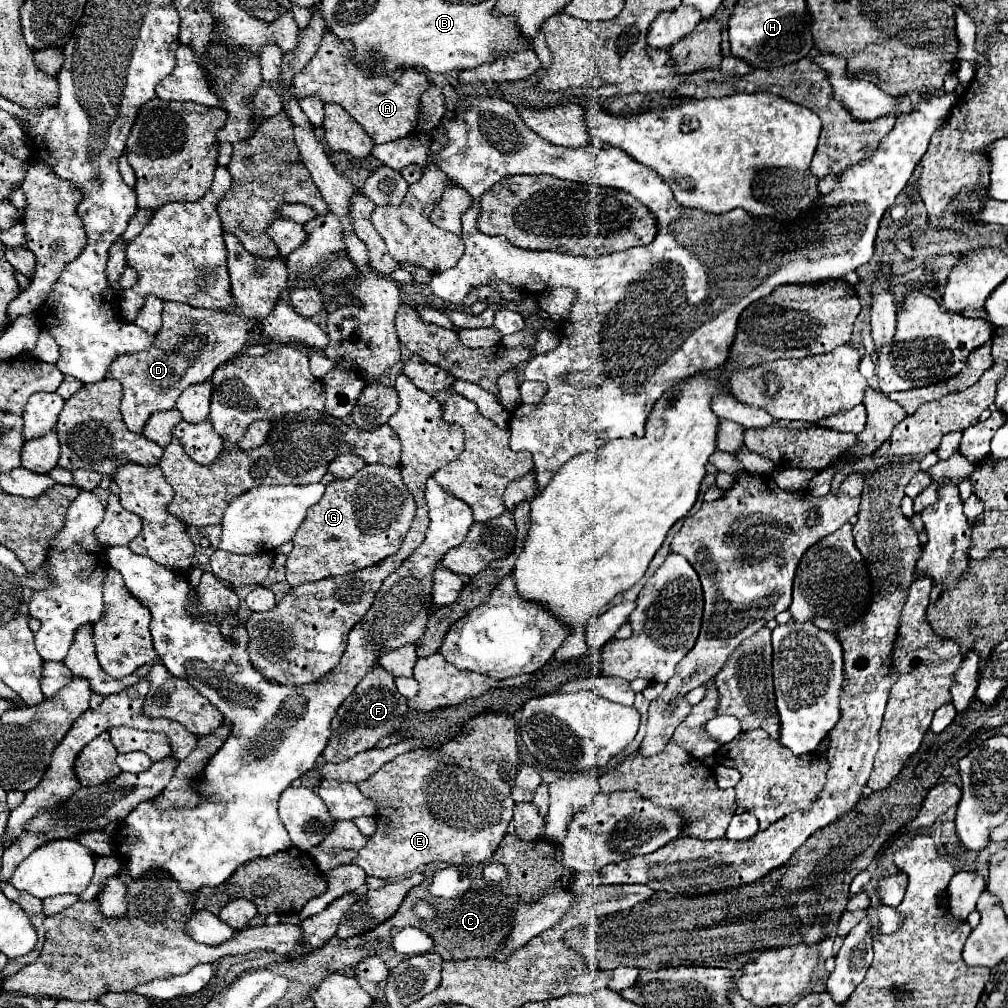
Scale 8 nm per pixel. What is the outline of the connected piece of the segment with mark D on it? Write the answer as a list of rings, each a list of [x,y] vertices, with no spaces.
[[[225,232],[223,238],[227,246],[231,292],[237,300],[237,310],[227,314],[217,310],[191,308],[181,302],[165,302],[163,324],[155,334],[155,342],[143,352],[119,354],[105,374],[105,378],[115,378],[121,382],[121,416],[125,426],[135,434],[141,434],[153,412],[175,408],[179,394],[187,386],[209,380],[217,366],[237,356],[257,326],[257,320],[273,308],[279,294],[287,288],[287,268],[281,258],[261,260],[249,256],[237,236]]]

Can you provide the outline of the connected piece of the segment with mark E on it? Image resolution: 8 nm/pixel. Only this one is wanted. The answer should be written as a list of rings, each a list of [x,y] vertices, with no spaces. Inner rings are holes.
[[[505,712],[477,714],[471,720],[471,726],[465,726],[461,734],[453,736],[435,752],[413,750],[383,764],[369,780],[357,784],[363,796],[377,802],[377,812],[373,816],[377,822],[377,832],[367,836],[365,848],[357,850],[351,864],[361,866],[367,876],[385,880],[405,878],[429,862],[471,866],[489,860],[507,834],[507,826],[513,818],[515,802],[511,798],[511,784],[521,764],[523,762],[517,752],[515,720]]]

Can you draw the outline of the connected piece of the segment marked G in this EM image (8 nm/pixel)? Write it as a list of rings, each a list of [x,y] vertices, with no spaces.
[[[367,464],[363,470],[359,470],[355,476],[347,480],[333,480],[331,484],[327,484],[323,498],[309,508],[307,518],[303,520],[303,524],[299,526],[293,538],[295,546],[287,556],[287,564],[285,564],[287,582],[291,586],[299,586],[299,584],[323,580],[329,576],[343,576],[381,562],[383,558],[399,550],[405,538],[405,532],[413,522],[413,516],[415,516],[415,500],[401,480],[399,466]]]

